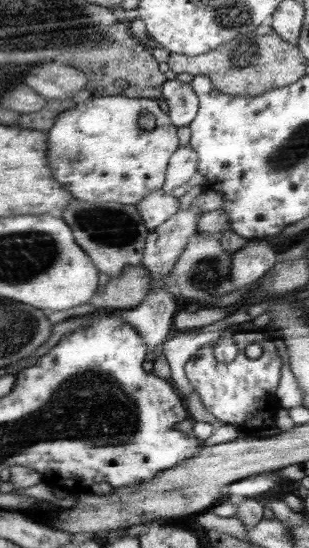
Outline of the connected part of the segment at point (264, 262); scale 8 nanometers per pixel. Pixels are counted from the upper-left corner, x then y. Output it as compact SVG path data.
M249 244L232 254L232 278L233 285L237 289L255 284L267 275L279 261L275 250L265 244Z

